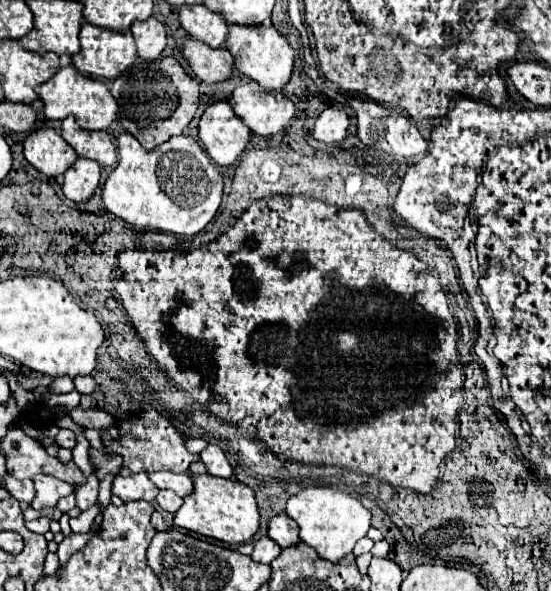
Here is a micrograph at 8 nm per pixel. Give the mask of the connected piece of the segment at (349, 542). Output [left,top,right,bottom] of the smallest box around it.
[286,488,370,562]

